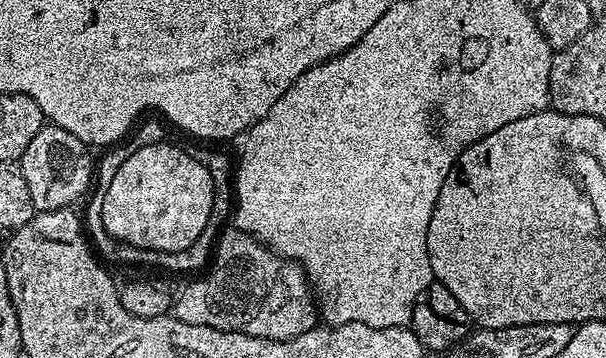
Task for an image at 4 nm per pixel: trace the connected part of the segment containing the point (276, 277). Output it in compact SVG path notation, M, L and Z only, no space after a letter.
M239 228L227 229L215 242L216 254L208 274L190 282L180 297L178 293L175 298L175 317L182 323L238 331L275 341L285 341L317 328L318 305L304 270Z

